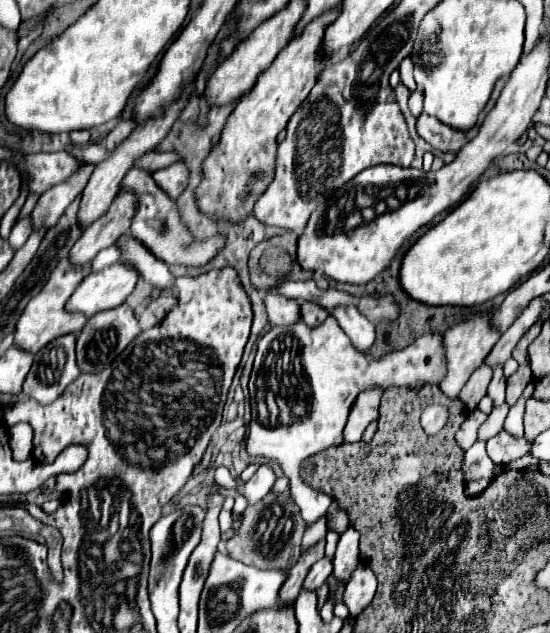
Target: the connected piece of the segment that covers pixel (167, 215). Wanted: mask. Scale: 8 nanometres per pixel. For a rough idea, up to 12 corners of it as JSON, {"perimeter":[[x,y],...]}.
{"perimeter":[[134,168],[122,180],[138,192],[132,238],[172,264],[204,266],[224,236],[194,238],[178,204]]}

